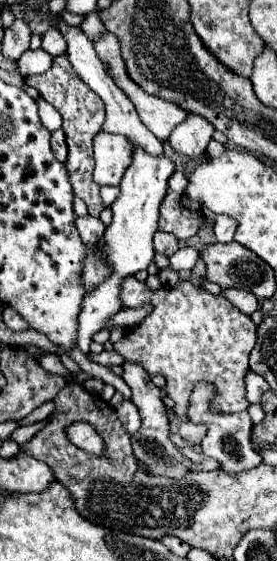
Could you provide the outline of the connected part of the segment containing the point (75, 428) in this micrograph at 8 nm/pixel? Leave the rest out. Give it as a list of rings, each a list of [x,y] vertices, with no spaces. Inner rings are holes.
[[[73,423],[67,431],[69,431],[69,439],[79,449],[85,449],[85,451],[89,451],[93,455],[101,455],[103,453],[105,445],[103,445],[101,437],[97,435],[97,431],[91,425],[87,425],[87,423],[79,423],[77,425],[77,423]]]

